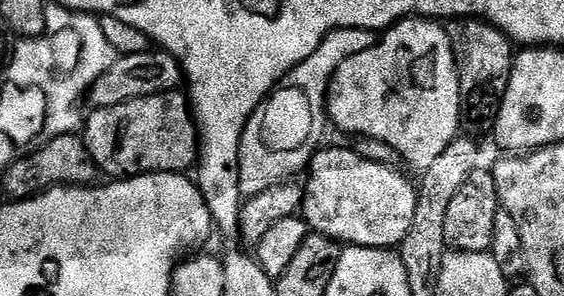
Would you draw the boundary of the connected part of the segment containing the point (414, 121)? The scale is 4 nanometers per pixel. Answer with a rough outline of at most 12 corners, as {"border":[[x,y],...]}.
{"border":[[400,19],[326,92],[333,126],[426,171],[463,126],[445,26]]}

